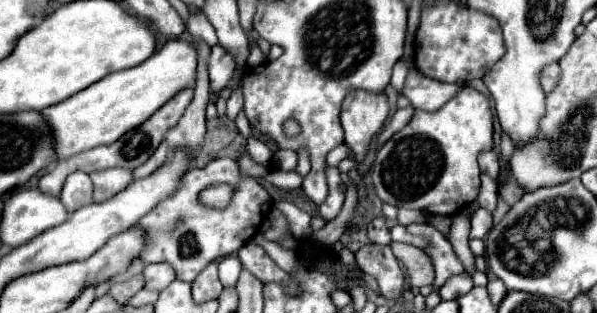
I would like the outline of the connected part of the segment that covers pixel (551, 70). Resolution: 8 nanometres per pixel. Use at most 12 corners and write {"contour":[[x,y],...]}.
{"contour":[[547,65],[541,73],[545,93],[551,93],[561,79],[561,67]]}

